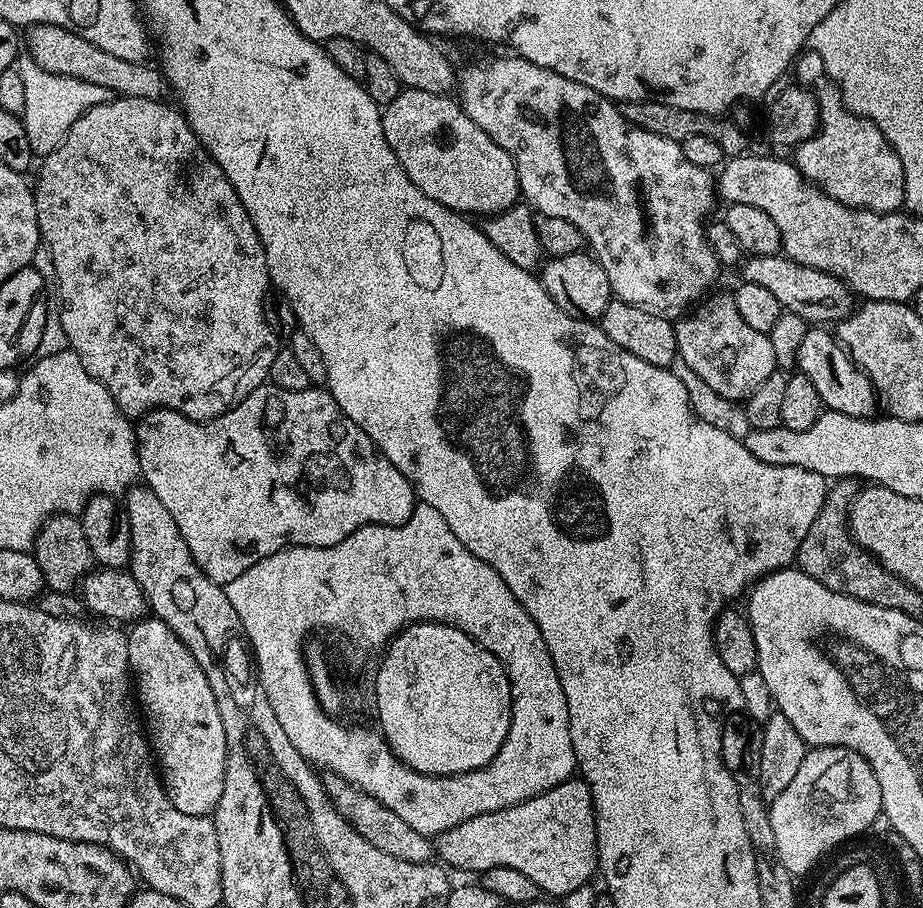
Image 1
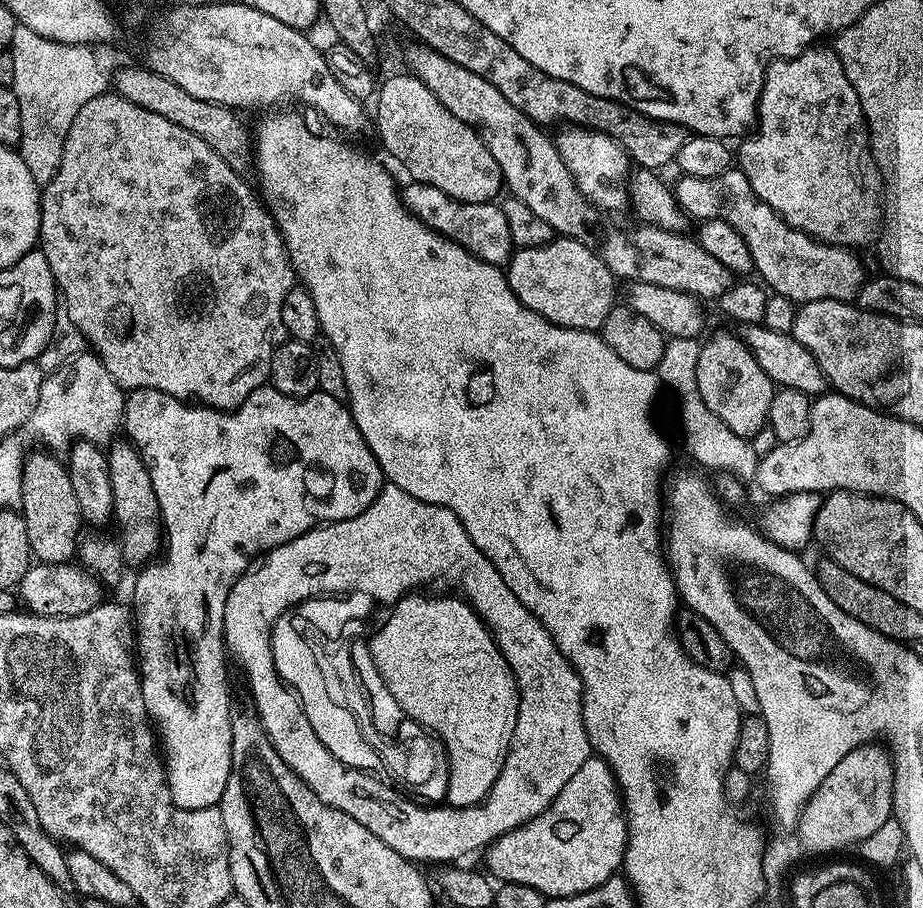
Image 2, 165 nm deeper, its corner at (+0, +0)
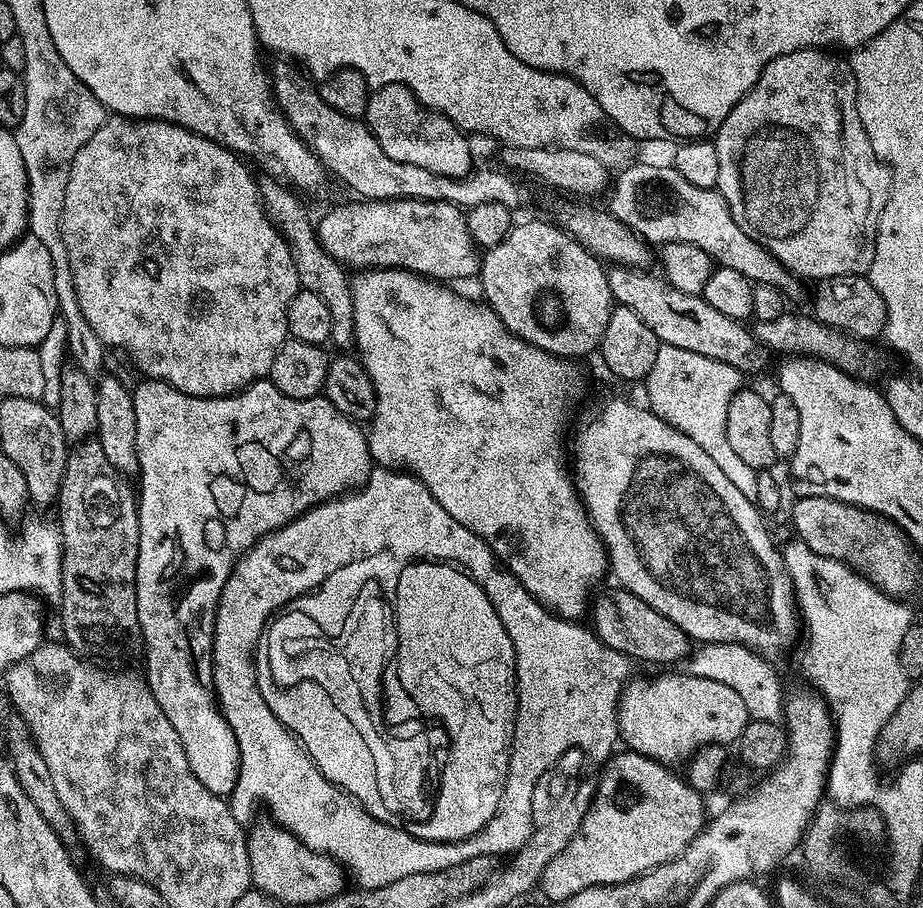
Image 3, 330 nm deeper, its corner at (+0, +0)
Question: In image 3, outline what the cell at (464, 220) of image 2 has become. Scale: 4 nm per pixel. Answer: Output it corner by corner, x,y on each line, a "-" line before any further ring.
365,200
359,201
357,208
334,208
316,224
316,237
330,258
341,266
352,270
370,268
406,268
409,272
419,272
437,282
468,280
480,270
482,252
470,238
468,218
465,209
450,202
437,200

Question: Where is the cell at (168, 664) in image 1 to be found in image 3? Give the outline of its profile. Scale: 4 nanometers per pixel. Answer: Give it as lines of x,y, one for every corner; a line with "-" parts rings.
141,379
140,385
135,385
132,397
134,398
134,418
138,418
136,431
136,449
138,450
138,566
136,567
136,597
138,598
138,626
139,639
144,640
144,664
148,667
146,679
158,706
162,706
162,714
170,718
170,726
178,730
178,738
182,742
182,750
186,752
186,762
190,762
190,770
194,770
194,778
210,790
210,794
231,797
234,786
238,782
240,773
240,751
238,742
234,738
234,730
226,722
216,703
214,690
214,674
212,673
212,636
216,621
216,607
218,598
222,594
222,586
226,586
226,578
230,578
232,567
244,553
248,552
262,537
268,536
274,530
286,526
294,518
301,516
309,508
324,503
337,496
343,496
365,484
368,475
372,472
374,461
368,449
368,437
362,431
359,423
343,416
339,410
327,400
323,394
314,398
299,400
290,398
279,392
272,385
271,380
255,380
247,388
233,392
231,396
188,396
163,384
160,380

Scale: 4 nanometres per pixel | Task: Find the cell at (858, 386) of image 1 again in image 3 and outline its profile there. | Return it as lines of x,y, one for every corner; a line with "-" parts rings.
624,264
609,267
607,273
613,301
619,307
634,310
634,314
638,314
638,318
642,318
642,322
646,322
646,326
650,326
650,330
654,330
654,334
660,339
661,344
678,346
682,350
694,350
694,354
706,354
706,358
718,358
722,362
734,366
742,374
763,370
764,355
766,355
764,345
756,340
745,323
734,318
726,318
726,314
718,314
718,310
714,310
714,306
710,306
710,302
706,302
703,295
687,296
682,294
682,290
674,290
674,286
670,286
663,275
651,276
651,271
627,268

